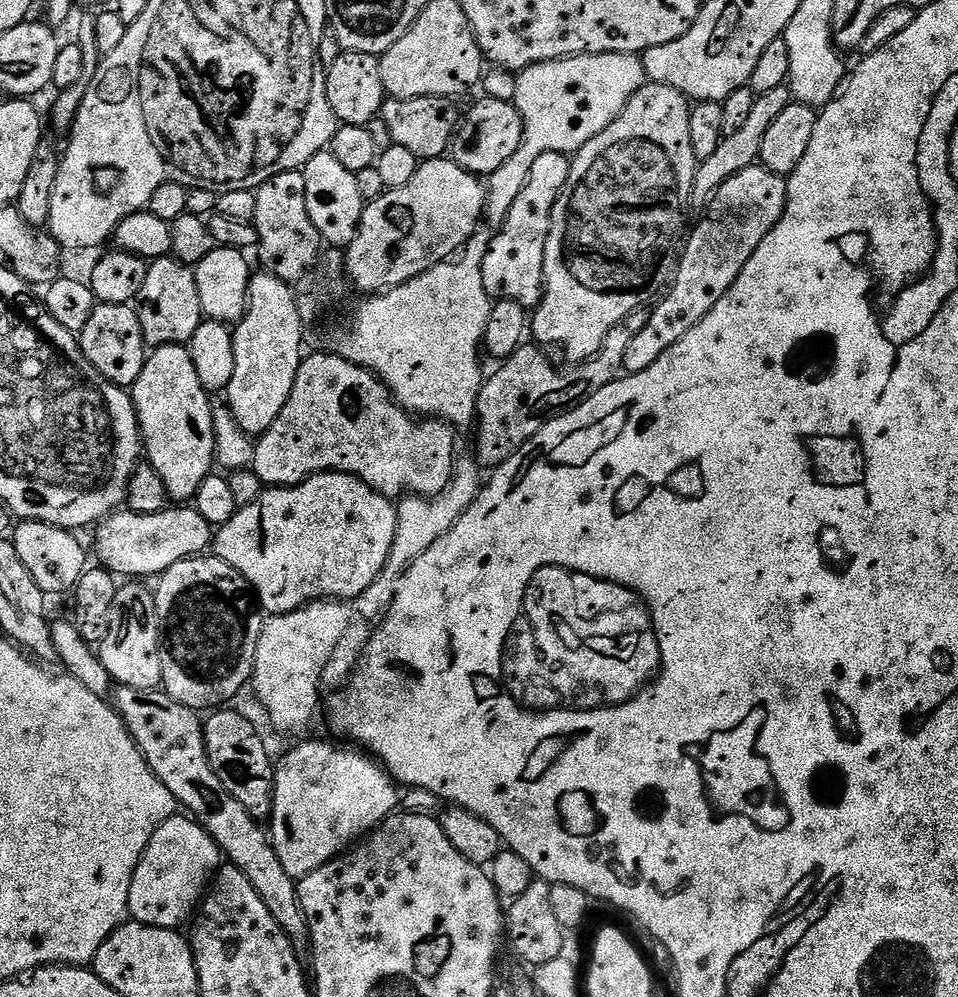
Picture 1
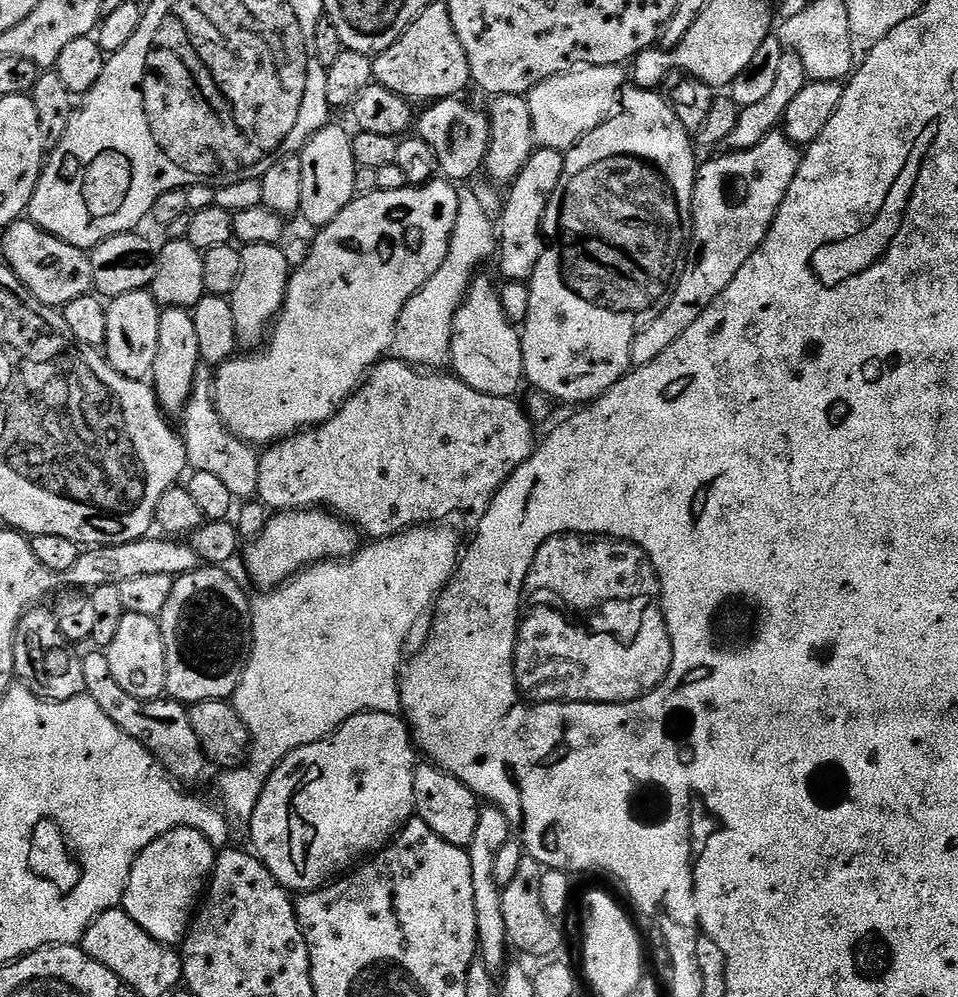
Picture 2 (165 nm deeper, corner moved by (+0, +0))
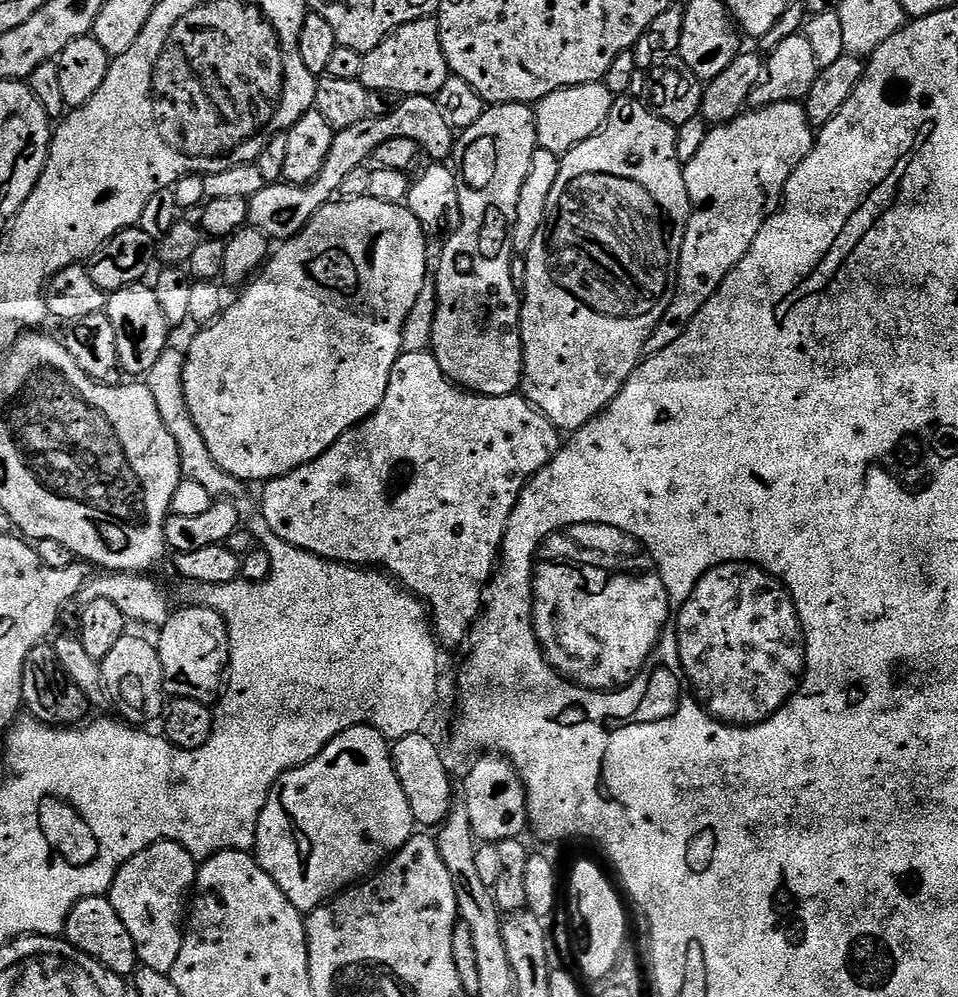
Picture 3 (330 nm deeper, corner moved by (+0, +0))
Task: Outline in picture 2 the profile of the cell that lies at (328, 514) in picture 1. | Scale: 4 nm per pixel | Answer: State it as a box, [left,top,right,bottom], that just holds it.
[244,510,361,590]

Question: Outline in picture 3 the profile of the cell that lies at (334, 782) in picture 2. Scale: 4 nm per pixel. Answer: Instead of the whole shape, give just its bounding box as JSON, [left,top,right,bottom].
[254,724,414,914]

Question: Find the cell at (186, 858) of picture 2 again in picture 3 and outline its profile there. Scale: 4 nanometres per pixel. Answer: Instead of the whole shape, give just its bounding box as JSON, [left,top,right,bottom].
[110,840,197,973]

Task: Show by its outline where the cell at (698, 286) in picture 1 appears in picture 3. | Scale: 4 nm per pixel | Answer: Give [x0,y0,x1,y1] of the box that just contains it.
[646,102,814,356]

